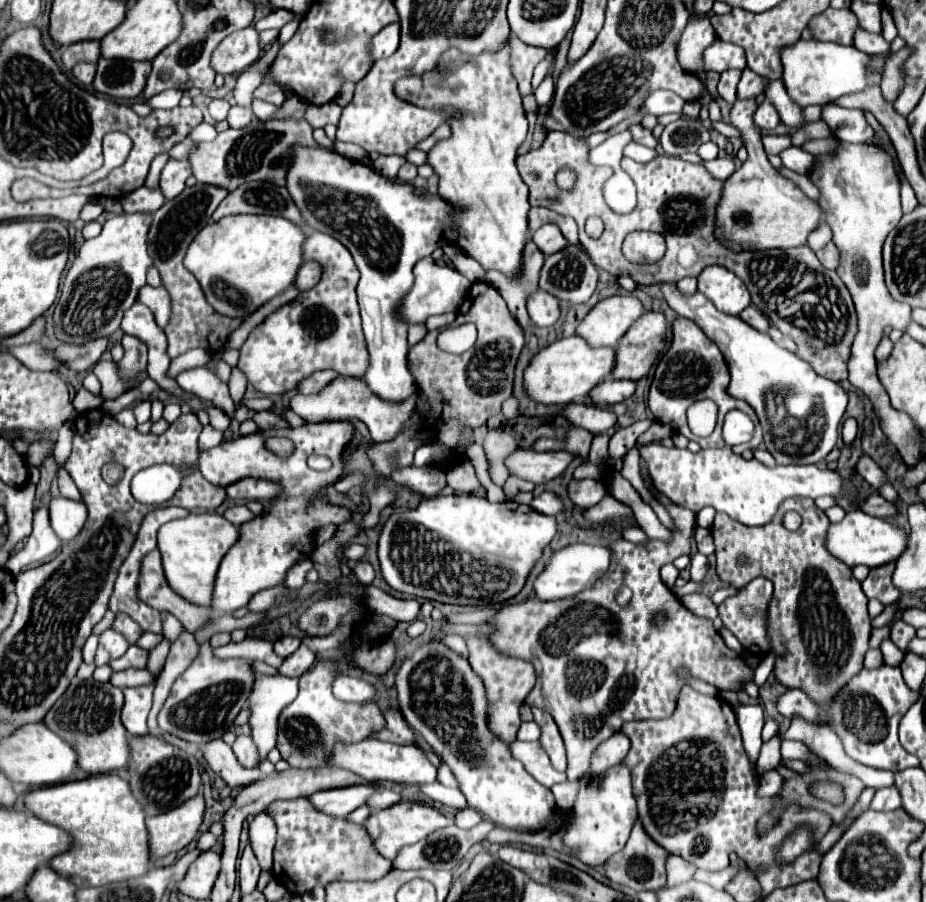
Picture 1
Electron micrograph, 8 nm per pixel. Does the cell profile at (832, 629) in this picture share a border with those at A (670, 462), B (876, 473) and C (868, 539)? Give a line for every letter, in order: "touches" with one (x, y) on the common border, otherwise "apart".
A: touches (772, 515)
B: apart
C: touches (832, 554)

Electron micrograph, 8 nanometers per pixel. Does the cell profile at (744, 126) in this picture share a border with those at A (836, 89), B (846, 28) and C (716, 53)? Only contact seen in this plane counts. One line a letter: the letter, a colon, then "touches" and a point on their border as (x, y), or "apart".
A: apart
B: apart
C: apart

